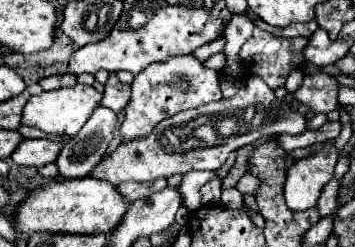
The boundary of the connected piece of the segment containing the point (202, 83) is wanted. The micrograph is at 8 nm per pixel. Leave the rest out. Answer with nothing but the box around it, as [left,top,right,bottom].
[121,55,221,141]

